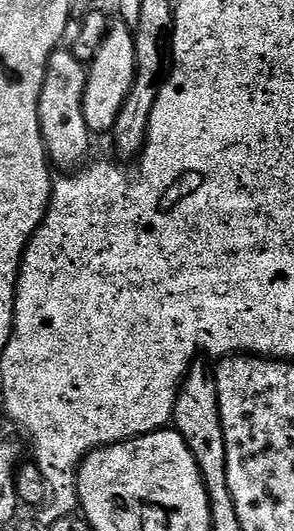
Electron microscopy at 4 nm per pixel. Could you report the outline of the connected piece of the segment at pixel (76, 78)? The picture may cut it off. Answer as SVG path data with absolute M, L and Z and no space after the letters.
M58 47L49 56L39 99L39 123L41 138L45 140L45 152L48 153L50 162L56 168L58 165L61 171L76 170L87 161L85 156L89 153L91 134L83 115L86 76L86 66L68 48Z

